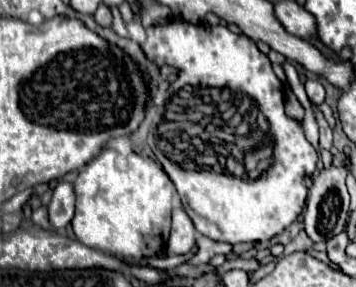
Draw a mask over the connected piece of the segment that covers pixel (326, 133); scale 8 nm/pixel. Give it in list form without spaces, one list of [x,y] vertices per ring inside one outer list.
[[[313,108],[313,113],[319,127],[320,149],[330,150],[333,146],[333,131],[319,109]]]

